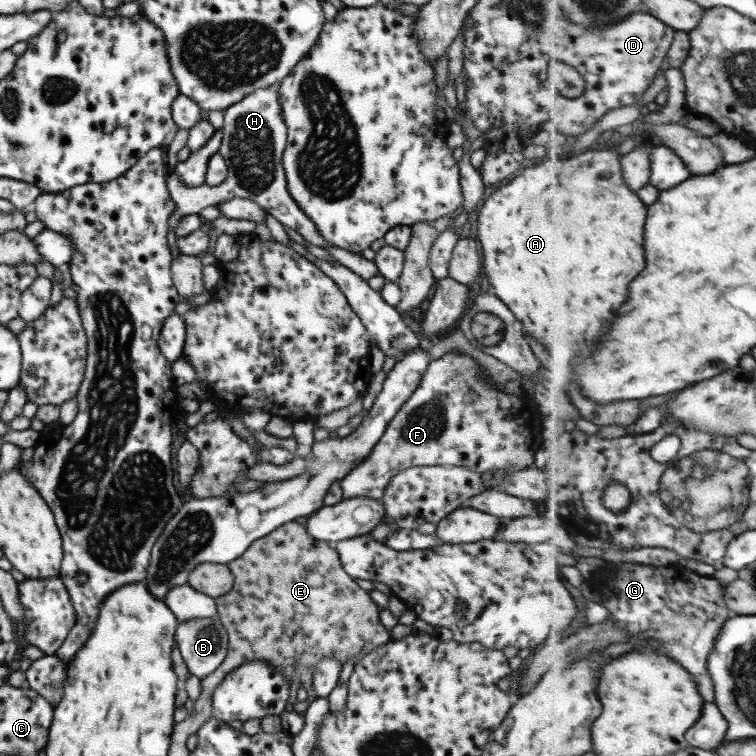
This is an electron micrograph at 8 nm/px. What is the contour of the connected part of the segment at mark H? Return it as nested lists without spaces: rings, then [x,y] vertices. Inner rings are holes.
[[[279,82],[255,89],[243,96],[239,102],[222,110],[224,113],[221,134],[223,135],[221,135],[218,153],[224,158],[226,177],[221,184],[212,187],[187,188],[173,174],[167,175],[167,192],[173,201],[175,211],[168,217],[166,229],[174,232],[182,217],[198,214],[207,206],[215,206],[223,200],[229,202],[233,197],[246,198],[265,209],[283,227],[293,229],[311,245],[320,249],[332,246],[319,235],[315,224],[297,207],[297,203],[287,193],[285,173],[280,163],[285,148],[287,125],[281,117],[281,105],[276,100],[279,98],[277,86]]]

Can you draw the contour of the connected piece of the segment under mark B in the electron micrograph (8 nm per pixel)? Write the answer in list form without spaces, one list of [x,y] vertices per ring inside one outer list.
[[[215,615],[178,622],[174,629],[179,656],[187,672],[198,679],[211,674],[223,662],[227,642],[227,633]]]

